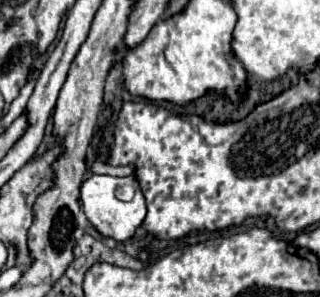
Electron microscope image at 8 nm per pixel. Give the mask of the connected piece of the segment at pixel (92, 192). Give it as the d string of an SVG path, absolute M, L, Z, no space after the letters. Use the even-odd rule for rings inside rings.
M92 174L88 176L82 184L80 184L80 204L82 210L88 218L88 222L102 234L108 238L114 238L118 242L124 242L128 238L134 236L136 228L142 224L144 216L146 216L146 202L142 192L138 190L138 182L134 180L134 176L124 176L124 178L116 178L116 176L106 176L106 174ZM122 184L130 184L134 186L134 198L130 202L122 202L116 198L116 188Z

